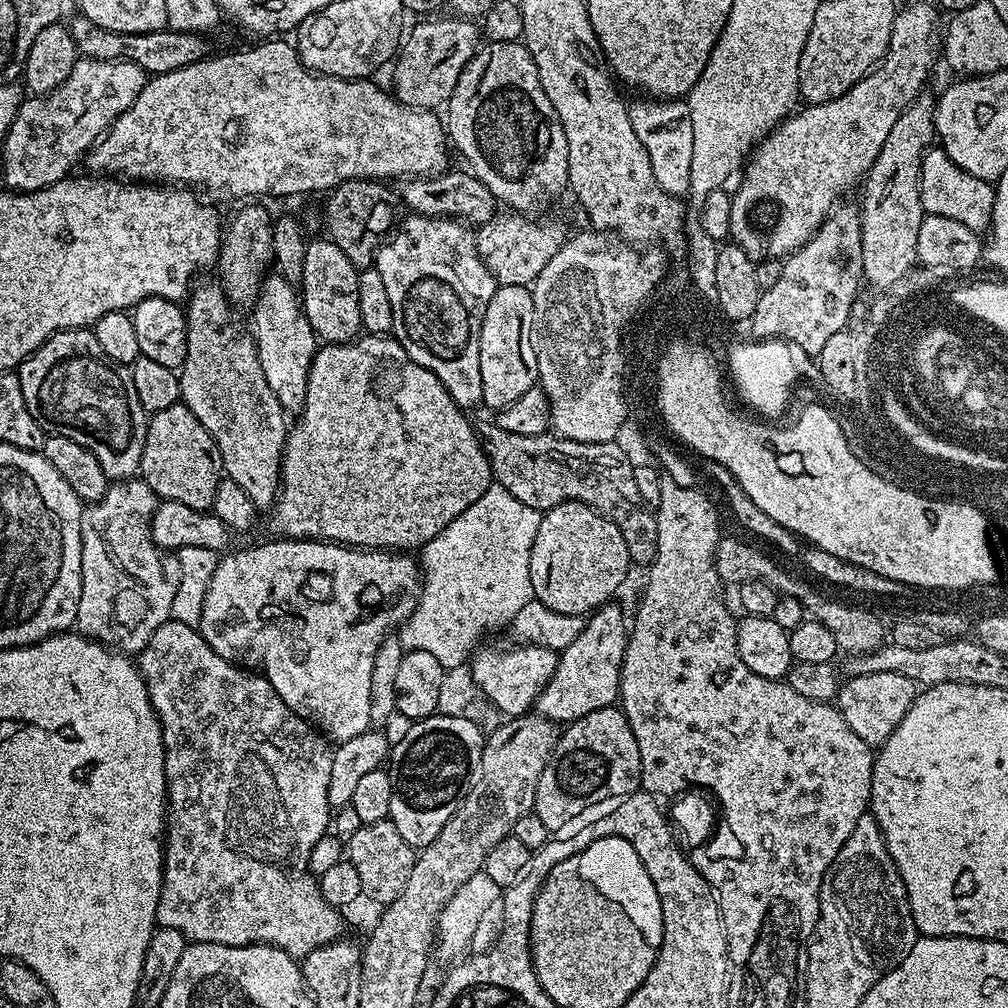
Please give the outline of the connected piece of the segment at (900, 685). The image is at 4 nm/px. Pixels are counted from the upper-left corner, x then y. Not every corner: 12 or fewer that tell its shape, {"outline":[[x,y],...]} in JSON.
{"outline":[[893,672],[841,683],[838,707],[869,746],[890,738],[917,695]]}

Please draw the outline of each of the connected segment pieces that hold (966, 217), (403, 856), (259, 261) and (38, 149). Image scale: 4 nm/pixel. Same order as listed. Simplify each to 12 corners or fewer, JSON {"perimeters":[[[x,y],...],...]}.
{"perimeters":[[[928,149],[920,197],[929,216],[989,231],[993,185]],[[390,819],[361,824],[346,840],[361,897],[400,897],[417,849]],[[248,202],[227,221],[219,283],[255,305],[272,259],[273,213]],[[77,59],[21,103],[4,184],[65,179],[138,98],[129,60]]]}

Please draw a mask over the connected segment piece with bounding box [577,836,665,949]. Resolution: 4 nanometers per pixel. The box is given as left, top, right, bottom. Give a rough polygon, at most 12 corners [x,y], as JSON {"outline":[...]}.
{"outline":[[598,838],[579,874],[616,902],[642,937],[664,937],[657,887],[624,838]]}

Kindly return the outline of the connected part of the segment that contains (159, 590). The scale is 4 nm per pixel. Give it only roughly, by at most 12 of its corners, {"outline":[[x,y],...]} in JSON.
{"outline":[[113,483],[80,514],[75,631],[139,654],[170,619],[180,564],[158,497]]}

